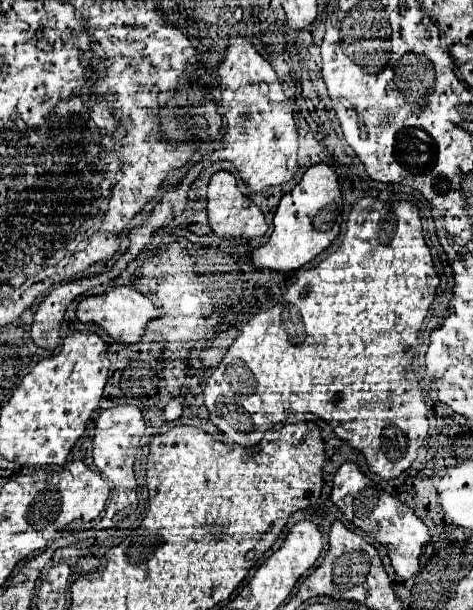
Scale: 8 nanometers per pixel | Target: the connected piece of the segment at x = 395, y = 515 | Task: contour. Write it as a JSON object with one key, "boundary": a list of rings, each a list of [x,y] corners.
{"boundary":[[[345,463],[335,473],[331,501],[333,505],[341,509],[347,521],[351,521],[361,531],[369,533],[377,543],[385,547],[391,559],[391,567],[401,579],[409,579],[421,569],[419,557],[421,557],[423,547],[429,541],[427,525],[409,507],[405,507],[397,497],[373,487],[373,481],[365,477],[355,463]]]}

